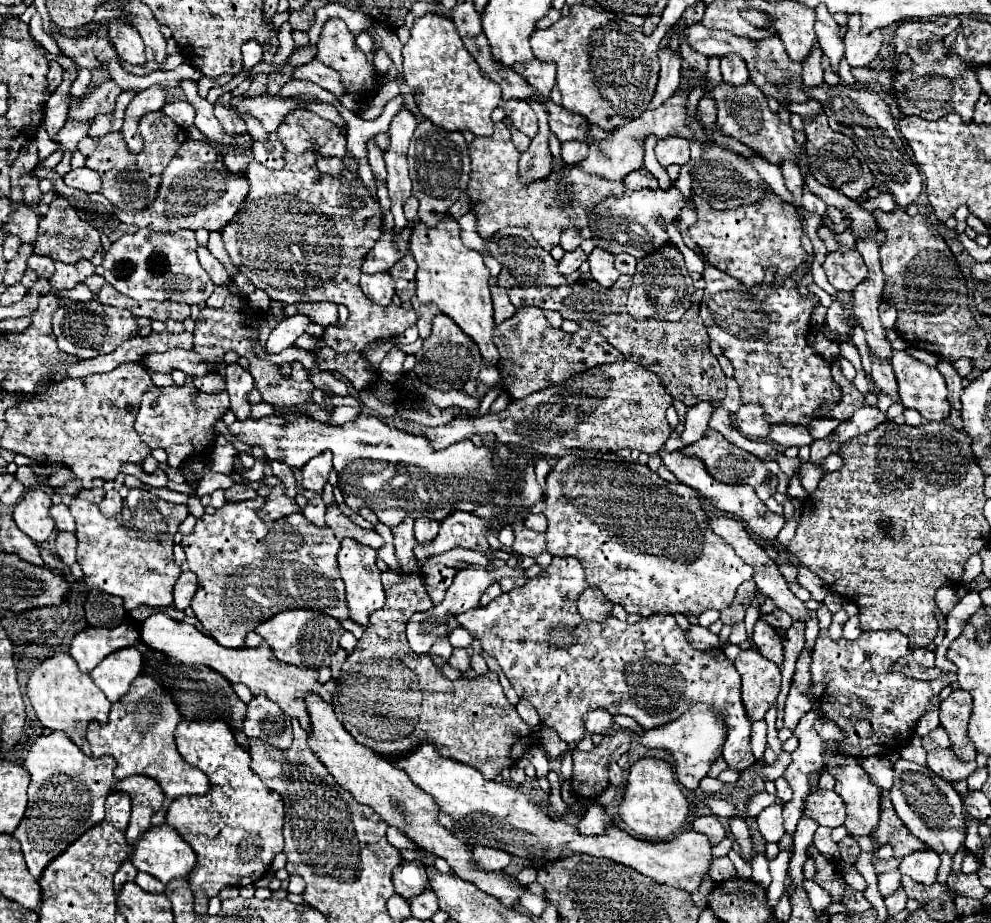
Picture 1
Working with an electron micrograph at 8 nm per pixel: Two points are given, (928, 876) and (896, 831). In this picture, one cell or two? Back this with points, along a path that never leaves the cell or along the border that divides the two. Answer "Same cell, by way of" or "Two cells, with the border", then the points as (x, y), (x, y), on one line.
Two cells, with the border (898, 871), (898, 868), (900, 867), (900, 862), (902, 862), (902, 860), (907, 855), (913, 854), (914, 852), (920, 850), (927, 849)

